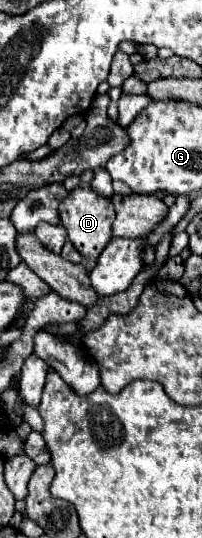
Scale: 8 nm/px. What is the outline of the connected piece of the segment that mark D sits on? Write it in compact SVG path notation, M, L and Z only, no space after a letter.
M77 187L61 203L59 213L61 213L61 223L67 229L69 241L87 261L97 261L97 255L101 255L101 247L105 247L105 243L109 243L113 237L113 215L115 215L113 203L107 197L99 197L93 189Z

